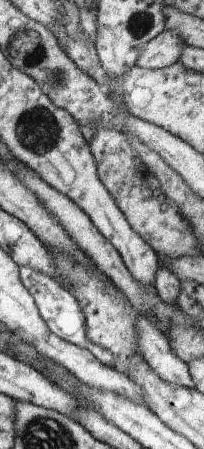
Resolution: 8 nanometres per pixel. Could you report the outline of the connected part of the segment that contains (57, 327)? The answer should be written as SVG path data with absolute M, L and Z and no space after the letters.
M19 266L19 277L22 284L24 284L34 297L42 320L44 320L48 328L50 328L56 336L90 350L102 364L114 368L114 356L112 356L112 352L88 340L86 336L86 318L84 312L82 312L78 300L72 296L72 293L68 289L65 289L64 286L57 280L54 280L54 278L50 278L48 274L42 274L42 272L38 272L38 270L30 268L30 266Z

